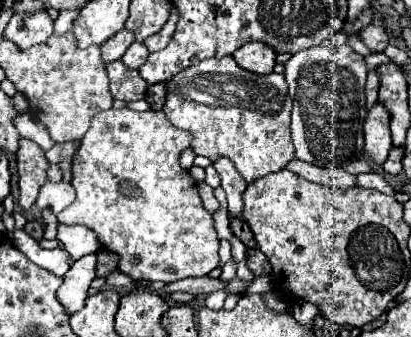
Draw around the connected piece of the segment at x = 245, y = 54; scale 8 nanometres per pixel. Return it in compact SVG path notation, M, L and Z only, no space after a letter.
M259 42L243 44L241 48L233 52L237 66L241 66L243 70L255 72L255 74L271 74L275 66L275 56L277 54L269 46L259 44Z

